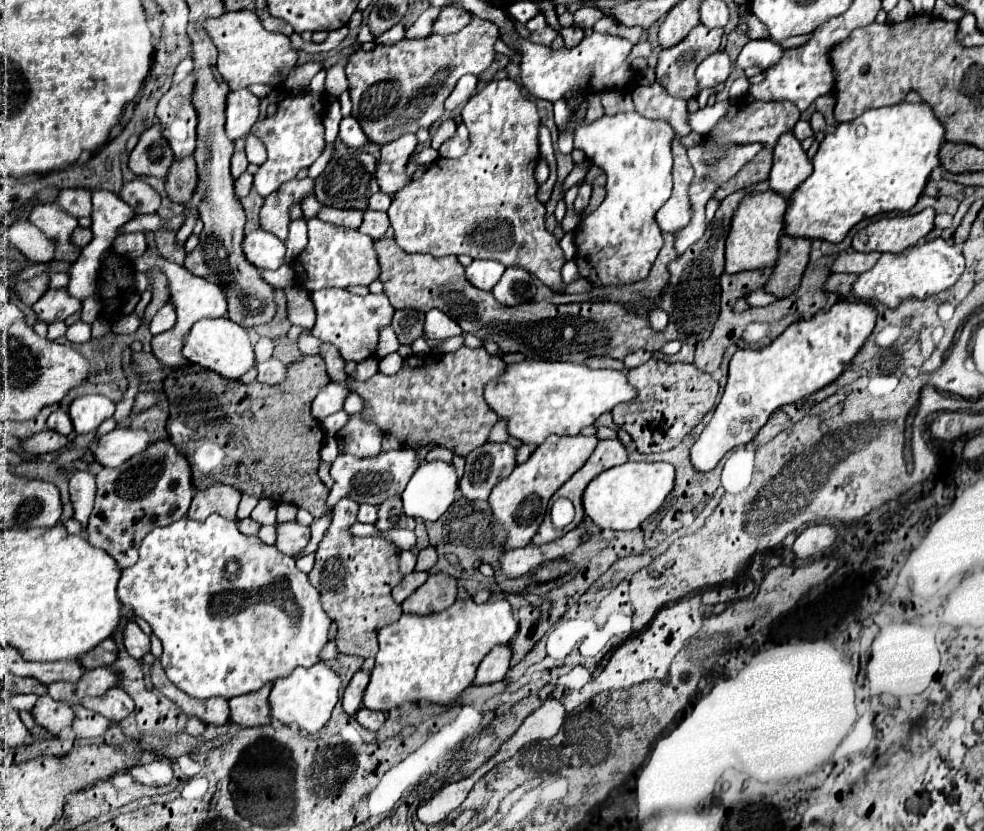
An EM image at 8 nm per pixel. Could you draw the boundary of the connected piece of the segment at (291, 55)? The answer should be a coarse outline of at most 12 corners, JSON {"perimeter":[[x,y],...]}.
{"perimeter":[[252,9],[204,29],[232,91],[282,87],[296,67],[290,37],[266,31]]}

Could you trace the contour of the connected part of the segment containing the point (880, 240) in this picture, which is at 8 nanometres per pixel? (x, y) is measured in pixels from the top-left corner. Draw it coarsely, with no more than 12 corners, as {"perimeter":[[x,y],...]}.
{"perimeter":[[934,209],[860,229],[854,251],[902,253],[934,229]]}

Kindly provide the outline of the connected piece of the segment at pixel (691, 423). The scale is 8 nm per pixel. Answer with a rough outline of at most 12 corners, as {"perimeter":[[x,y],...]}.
{"perimeter":[[656,357],[612,411],[638,453],[668,451],[714,407],[718,381]]}

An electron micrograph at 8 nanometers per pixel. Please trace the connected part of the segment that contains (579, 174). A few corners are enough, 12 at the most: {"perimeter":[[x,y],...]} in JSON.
{"perimeter":[[592,161],[576,165],[562,187],[565,193],[576,183],[584,181]]}

